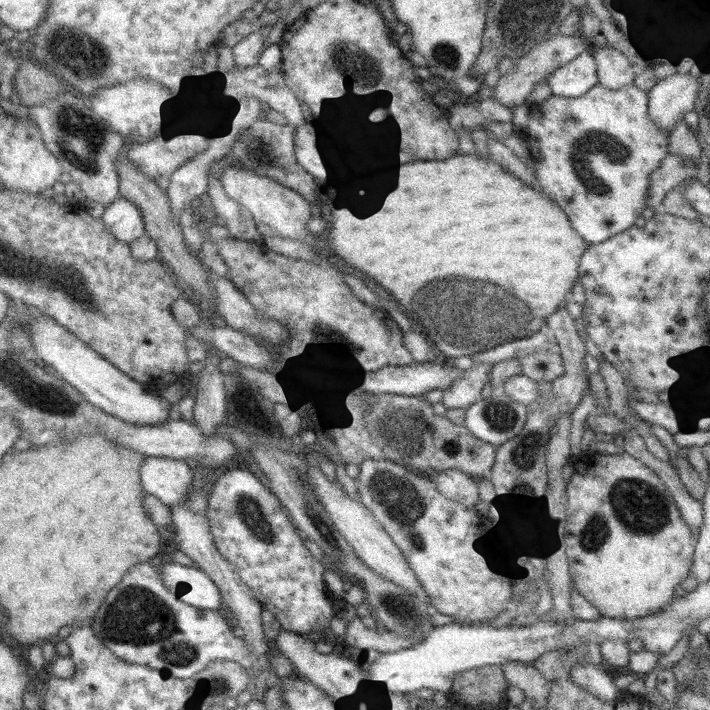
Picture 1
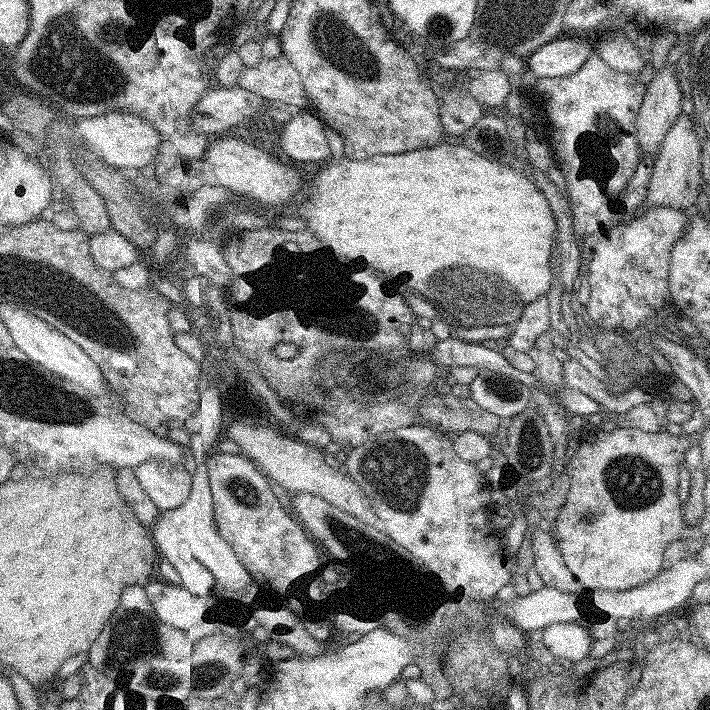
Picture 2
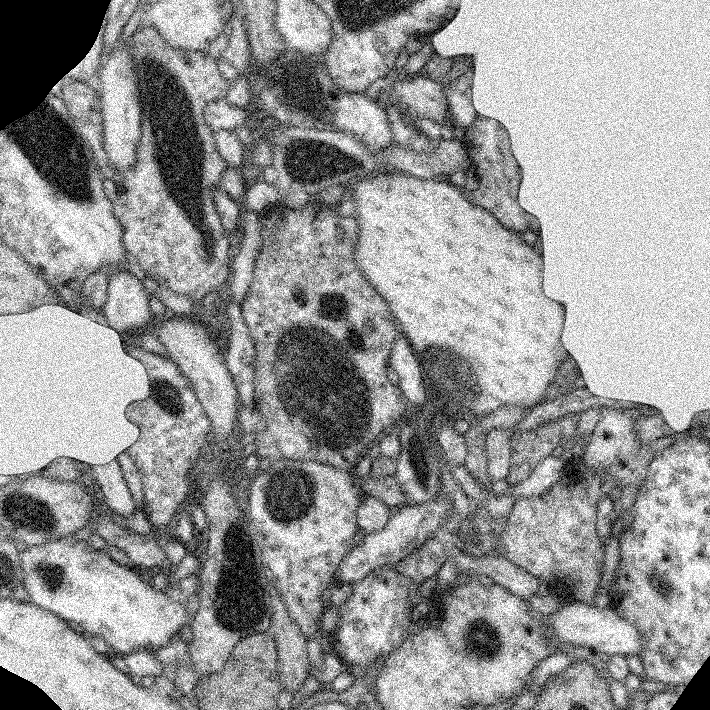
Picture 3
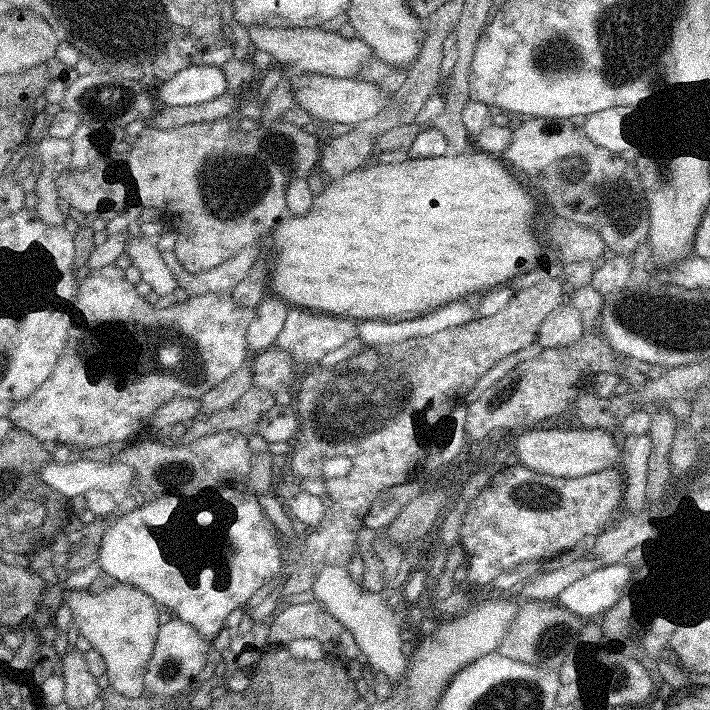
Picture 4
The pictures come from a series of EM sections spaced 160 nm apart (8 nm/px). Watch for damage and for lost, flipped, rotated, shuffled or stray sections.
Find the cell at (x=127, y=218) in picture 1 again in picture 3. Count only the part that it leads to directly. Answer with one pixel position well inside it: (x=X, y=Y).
(x=219, y=115)

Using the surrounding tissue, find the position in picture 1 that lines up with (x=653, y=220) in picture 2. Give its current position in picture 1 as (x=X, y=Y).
(x=656, y=226)

